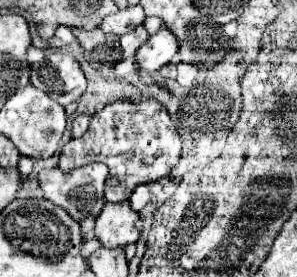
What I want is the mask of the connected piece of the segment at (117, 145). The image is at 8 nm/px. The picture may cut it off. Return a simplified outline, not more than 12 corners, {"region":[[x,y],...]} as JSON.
{"region":[[156,100],[116,102],[114,126],[72,138],[60,170],[110,168],[106,198],[170,174],[182,140]]}

